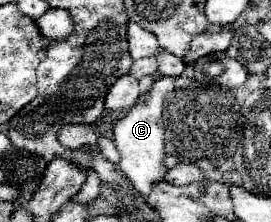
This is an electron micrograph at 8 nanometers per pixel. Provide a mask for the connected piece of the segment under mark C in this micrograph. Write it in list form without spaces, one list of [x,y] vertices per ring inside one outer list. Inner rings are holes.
[[[162,77],[162,79],[156,79],[154,85],[144,91],[138,101],[128,109],[128,113],[118,119],[114,123],[114,129],[112,129],[112,139],[114,139],[114,145],[120,153],[120,161],[118,161],[118,167],[120,171],[130,179],[130,183],[134,185],[134,189],[140,193],[140,195],[148,195],[150,193],[150,187],[156,183],[156,181],[162,181],[164,179],[164,173],[168,171],[164,165],[162,165],[162,159],[164,159],[164,123],[162,123],[162,103],[166,99],[166,95],[174,89],[174,81],[170,77]]]

